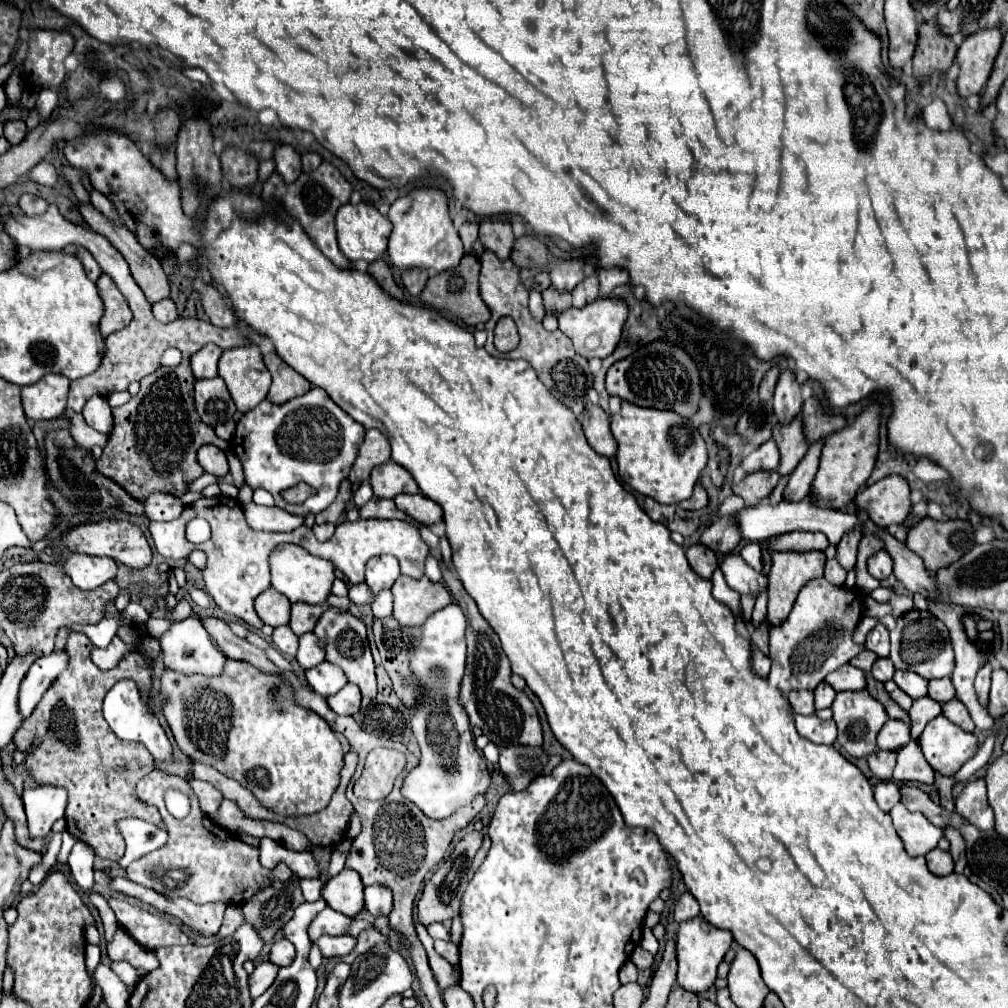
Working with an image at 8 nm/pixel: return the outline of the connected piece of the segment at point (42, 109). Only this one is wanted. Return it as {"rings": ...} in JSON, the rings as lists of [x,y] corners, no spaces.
{"rings":[[[42,90],[40,96],[38,96],[38,100],[36,100],[34,110],[38,112],[38,116],[42,120],[48,120],[50,114],[52,114],[52,110],[56,108],[56,104],[58,104],[58,94],[54,90]]]}

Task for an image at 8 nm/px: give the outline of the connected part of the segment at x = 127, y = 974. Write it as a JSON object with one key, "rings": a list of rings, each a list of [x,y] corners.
{"rings":[[[112,962],[112,970],[126,984],[126,988],[132,988],[136,984],[136,980],[140,978],[140,974],[136,972],[136,968],[132,968],[128,962]]]}

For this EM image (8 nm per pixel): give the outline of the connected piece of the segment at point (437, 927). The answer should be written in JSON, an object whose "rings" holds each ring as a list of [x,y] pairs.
{"rings":[[[432,923],[428,926],[427,931],[434,940],[441,939],[444,941],[451,941],[450,932],[442,923]]]}

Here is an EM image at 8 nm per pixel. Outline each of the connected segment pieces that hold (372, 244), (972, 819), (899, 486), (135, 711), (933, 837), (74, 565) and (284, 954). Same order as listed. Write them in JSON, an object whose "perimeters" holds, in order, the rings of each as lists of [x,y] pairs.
{"perimeters":[[[[344,204],[336,214],[338,246],[350,260],[374,262],[386,252],[392,224],[370,204]]],[[[984,778],[966,782],[962,792],[954,800],[954,808],[960,816],[964,816],[978,830],[994,828],[994,812],[988,806],[988,800],[986,800]]],[[[886,476],[860,490],[854,498],[858,510],[864,510],[874,524],[882,528],[898,526],[910,512],[910,488],[902,476]]],[[[120,680],[106,694],[106,698],[104,698],[104,718],[118,738],[142,742],[156,760],[172,762],[172,744],[170,744],[166,732],[162,730],[158,718],[154,714],[150,714],[148,708],[144,706],[144,702],[140,700],[140,690],[136,688],[136,684],[132,680]]],[[[896,804],[896,808],[890,810],[890,816],[894,820],[894,828],[898,836],[904,842],[904,848],[910,856],[926,856],[932,848],[938,846],[938,840],[944,836],[944,832],[926,820],[924,814],[908,812],[902,804]]],[[[78,552],[58,560],[58,568],[64,570],[80,590],[96,588],[104,584],[104,580],[110,580],[116,576],[116,562],[112,558],[88,556]]],[[[280,938],[272,944],[272,950],[270,950],[270,962],[276,964],[276,966],[288,966],[292,964],[296,956],[296,950],[294,950],[294,944],[286,938]]]]}

